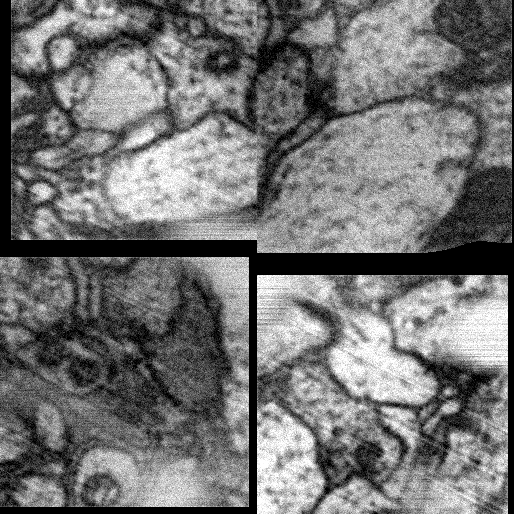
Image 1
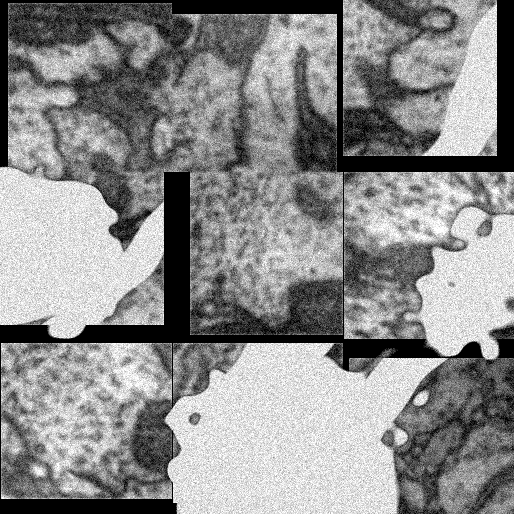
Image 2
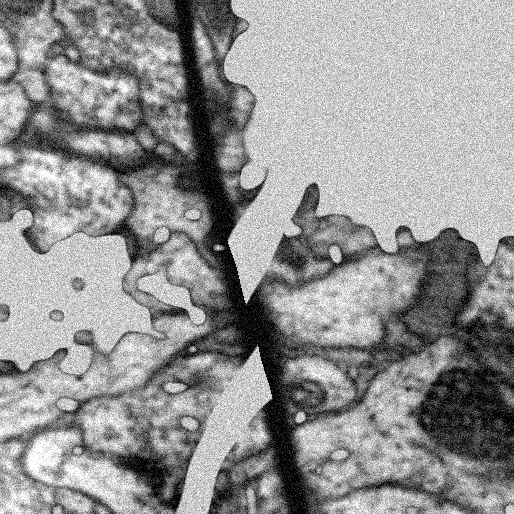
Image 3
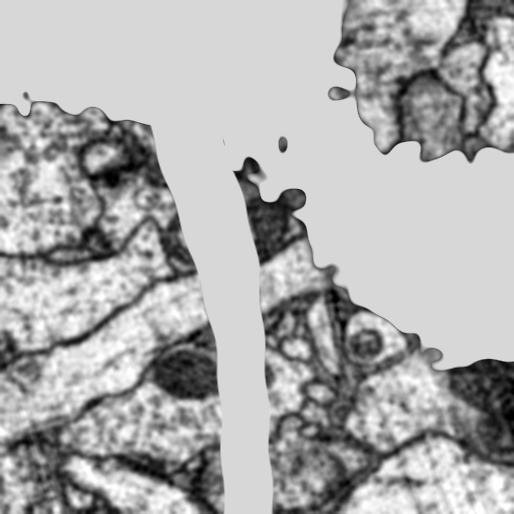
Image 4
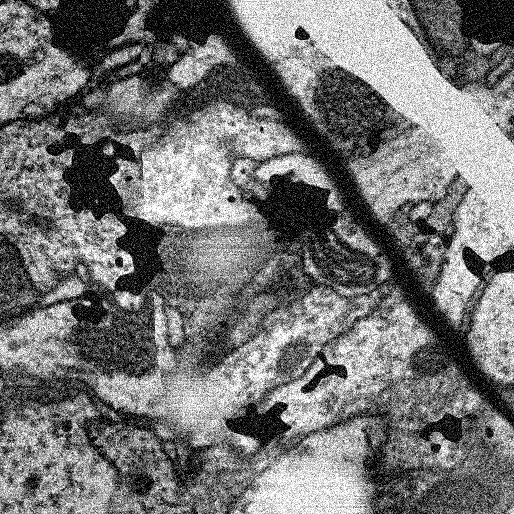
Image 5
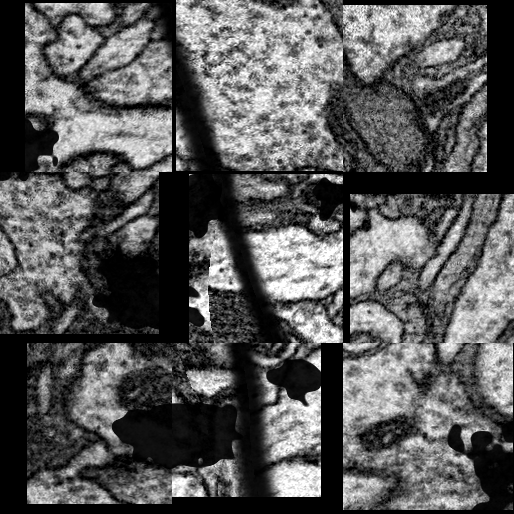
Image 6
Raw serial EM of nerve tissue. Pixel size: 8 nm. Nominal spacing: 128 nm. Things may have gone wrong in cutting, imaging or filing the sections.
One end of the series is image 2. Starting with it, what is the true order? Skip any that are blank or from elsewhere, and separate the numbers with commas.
2, 5, 6, 1, 3, 4

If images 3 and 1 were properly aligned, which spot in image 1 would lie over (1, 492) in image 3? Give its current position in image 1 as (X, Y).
(326, 411)

